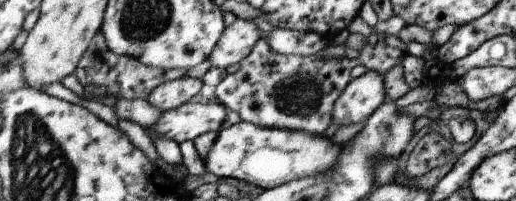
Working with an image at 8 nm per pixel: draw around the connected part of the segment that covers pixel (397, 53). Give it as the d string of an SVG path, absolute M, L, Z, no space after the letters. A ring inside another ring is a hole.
M374 33L369 36L369 42L363 50L359 51L357 59L337 58L327 60L323 54L313 56L291 56L273 52L269 46L261 44L253 49L249 56L240 62L240 68L235 74L229 74L219 86L217 86L217 99L223 102L229 111L237 112L241 120L253 122L261 128L283 128L283 130L303 130L311 134L323 134L330 124L333 124L333 106L341 98L341 94L347 85L352 81L351 70L357 65L363 65L368 70L377 70L381 74L387 74L393 65L405 60L409 55L401 48L389 46L383 39L384 35L376 36Z

